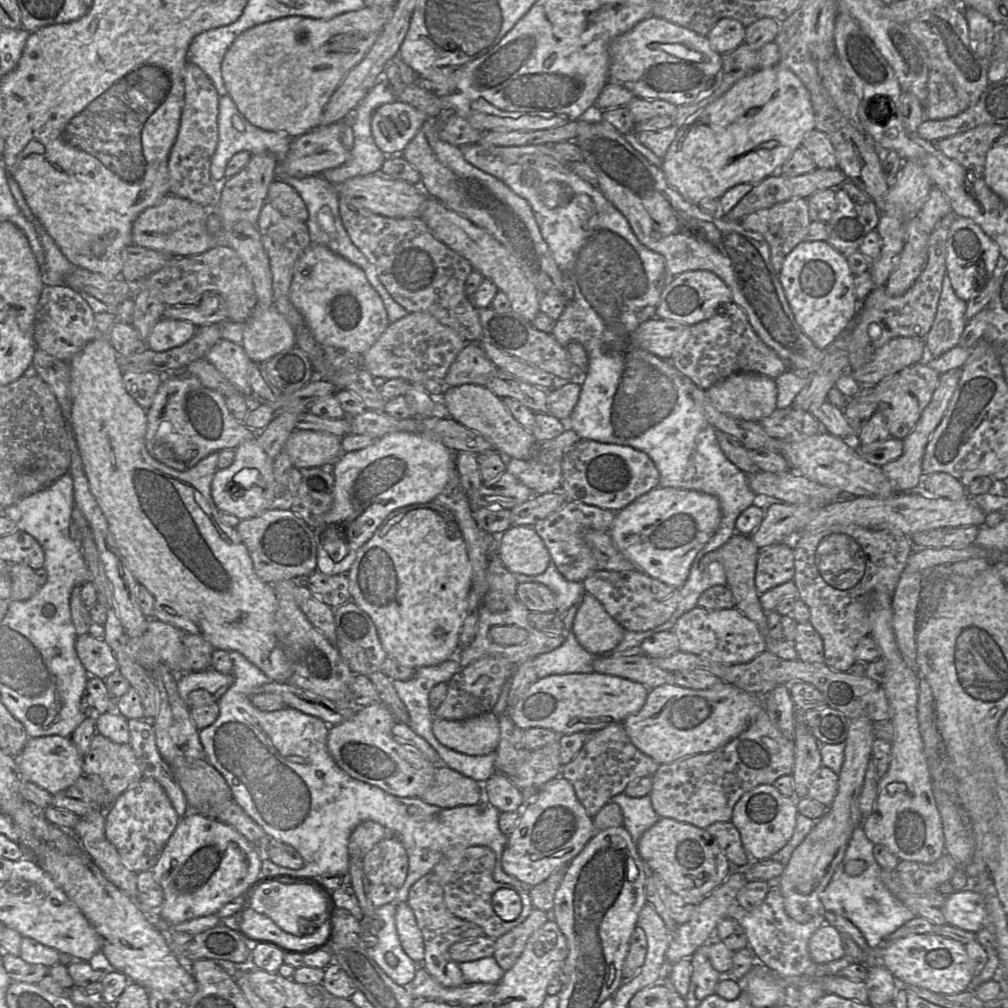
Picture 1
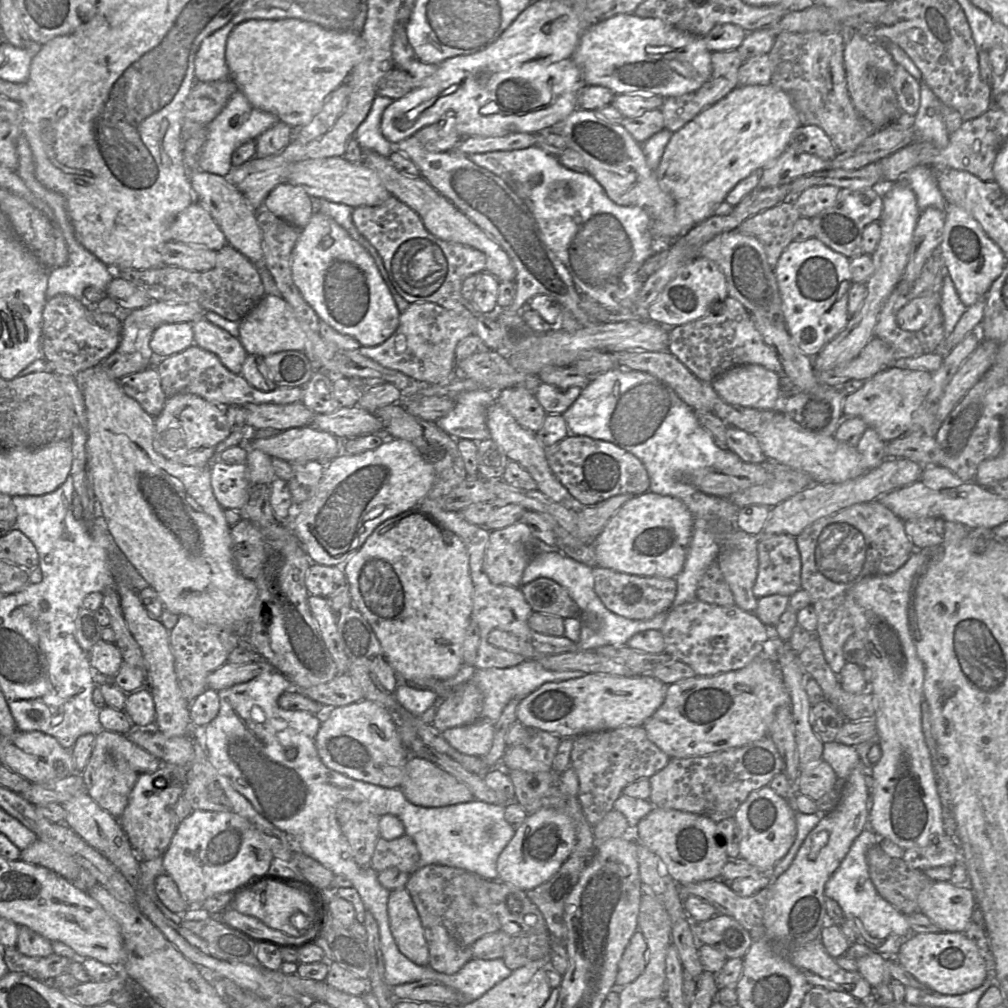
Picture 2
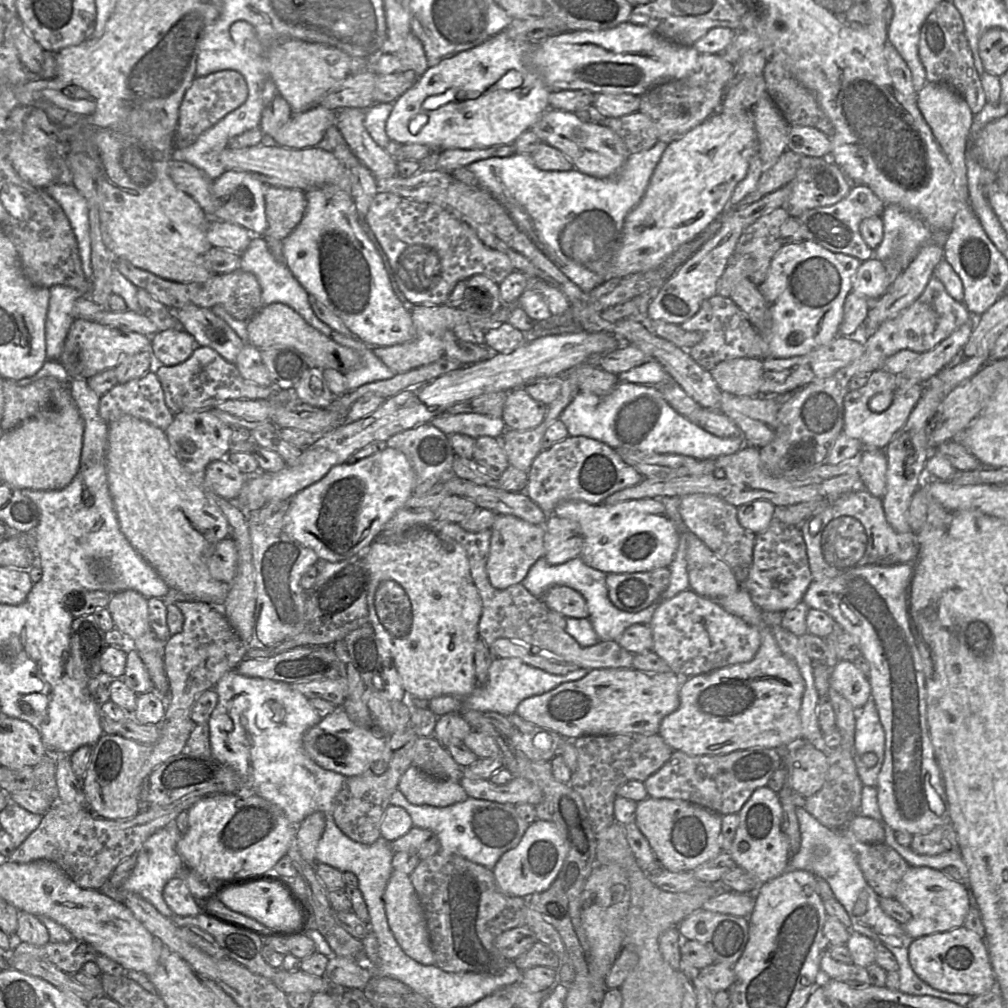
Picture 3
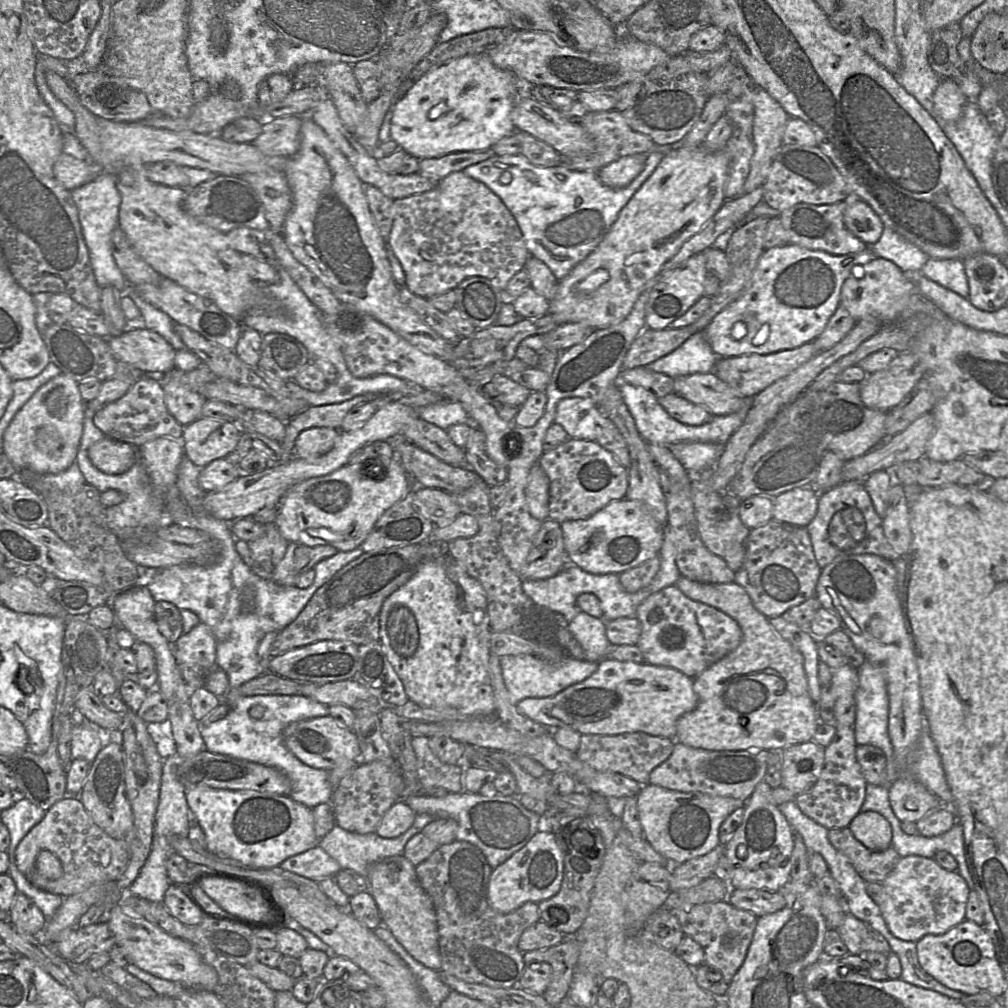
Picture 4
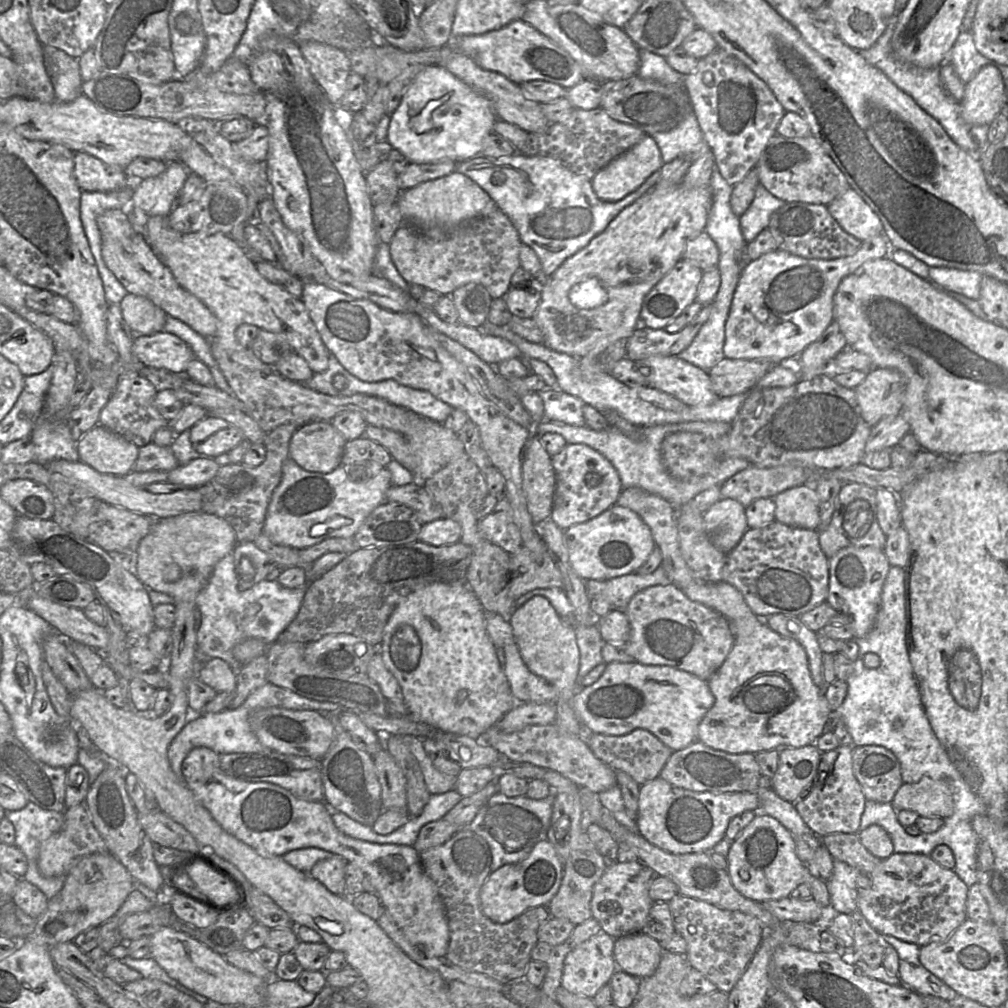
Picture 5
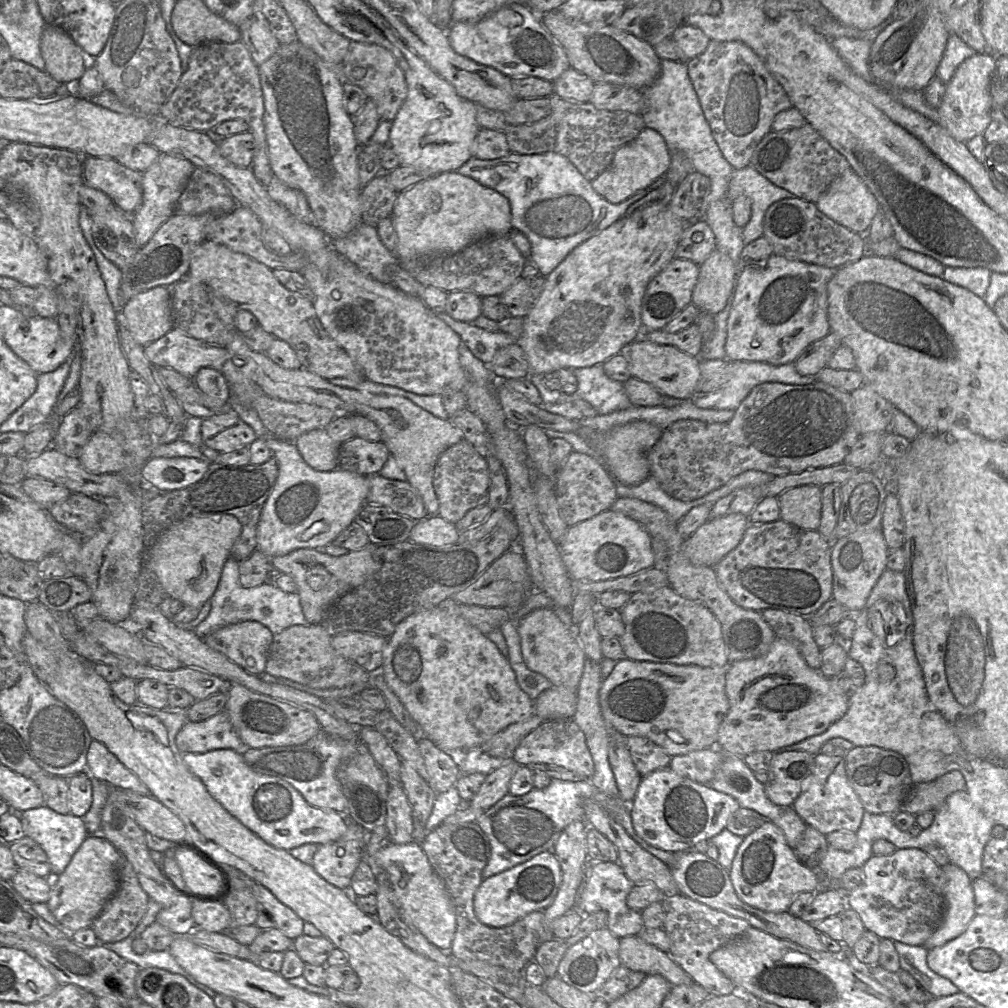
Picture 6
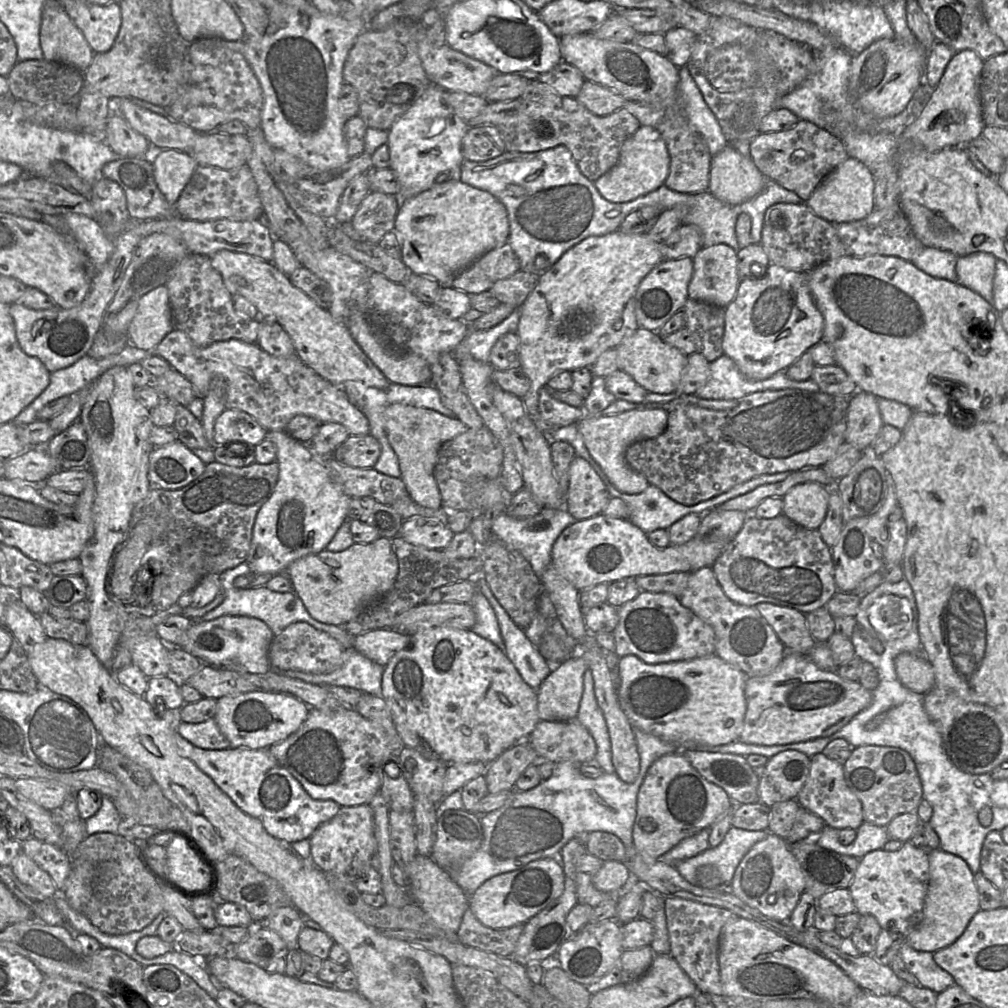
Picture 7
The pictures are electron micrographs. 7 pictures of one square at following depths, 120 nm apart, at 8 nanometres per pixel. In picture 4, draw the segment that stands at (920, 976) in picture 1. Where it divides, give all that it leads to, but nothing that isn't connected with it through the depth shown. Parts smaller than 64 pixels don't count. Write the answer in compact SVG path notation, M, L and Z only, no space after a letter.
M965 919L942 935L926 935L916 942L922 969L942 985L965 995L987 993L1001 998L1006 989L1004 972L991 936L984 926Z

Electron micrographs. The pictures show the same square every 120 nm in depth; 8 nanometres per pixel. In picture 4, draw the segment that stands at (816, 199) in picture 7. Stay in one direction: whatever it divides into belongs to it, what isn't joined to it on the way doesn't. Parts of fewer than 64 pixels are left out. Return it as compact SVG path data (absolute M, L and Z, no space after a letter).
M853 198L844 211L846 228L868 246L876 243L884 224L873 209L861 199Z

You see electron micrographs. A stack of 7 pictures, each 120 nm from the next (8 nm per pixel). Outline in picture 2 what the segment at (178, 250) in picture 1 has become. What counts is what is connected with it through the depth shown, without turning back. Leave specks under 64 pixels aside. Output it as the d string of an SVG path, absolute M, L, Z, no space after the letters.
M194 201L181 211L168 229L168 241L218 251L227 240L210 213Z

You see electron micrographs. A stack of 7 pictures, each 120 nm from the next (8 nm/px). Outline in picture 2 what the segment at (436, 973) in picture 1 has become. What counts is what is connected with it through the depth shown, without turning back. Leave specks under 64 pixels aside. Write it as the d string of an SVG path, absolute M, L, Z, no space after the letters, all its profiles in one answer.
M430 864L413 872L406 884L416 910L419 914L424 936L429 949L429 966L437 972L452 975L473 959L472 946L480 938L500 931L498 917L474 903L474 893L480 888L480 879L476 874L460 868Z

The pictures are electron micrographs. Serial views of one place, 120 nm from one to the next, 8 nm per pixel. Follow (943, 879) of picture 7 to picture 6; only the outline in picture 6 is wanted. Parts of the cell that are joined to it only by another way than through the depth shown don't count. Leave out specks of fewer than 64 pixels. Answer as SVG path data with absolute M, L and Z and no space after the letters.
M952 863L942 868L946 877L946 912L941 925L923 945L928 950L943 946L960 936L976 916L973 880Z

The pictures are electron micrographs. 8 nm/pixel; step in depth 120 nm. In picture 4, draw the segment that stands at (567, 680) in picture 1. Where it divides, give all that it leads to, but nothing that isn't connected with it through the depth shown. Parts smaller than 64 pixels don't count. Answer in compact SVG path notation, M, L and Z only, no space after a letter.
M608 657L599 662L598 669L586 680L552 697L524 699L516 709L549 730L566 728L581 735L609 736L643 732L674 739L677 720L698 704L693 681L673 668L620 662Z

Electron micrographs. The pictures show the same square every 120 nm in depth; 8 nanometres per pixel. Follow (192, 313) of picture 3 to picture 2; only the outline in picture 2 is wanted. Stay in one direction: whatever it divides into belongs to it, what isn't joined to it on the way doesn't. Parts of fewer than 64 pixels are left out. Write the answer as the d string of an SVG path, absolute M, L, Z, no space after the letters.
M204 317L192 323L194 344L214 353L223 365L234 374L241 374L248 355L239 338L212 324Z

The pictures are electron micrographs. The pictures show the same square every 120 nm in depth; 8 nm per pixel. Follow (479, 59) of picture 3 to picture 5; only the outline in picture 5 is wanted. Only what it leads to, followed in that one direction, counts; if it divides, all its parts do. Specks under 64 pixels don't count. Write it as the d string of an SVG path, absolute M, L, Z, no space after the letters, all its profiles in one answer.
M431 65L425 67L405 90L399 106L391 114L387 139L410 163L460 163L482 151L483 142L493 132L496 120L497 116L488 97L472 89L443 65Z

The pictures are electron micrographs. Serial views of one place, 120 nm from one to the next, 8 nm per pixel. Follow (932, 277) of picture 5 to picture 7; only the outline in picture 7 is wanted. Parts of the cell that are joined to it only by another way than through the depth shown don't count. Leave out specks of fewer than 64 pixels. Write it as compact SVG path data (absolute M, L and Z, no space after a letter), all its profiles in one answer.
M985 252L958 257L957 283L976 292L992 305L996 260L992 254Z

